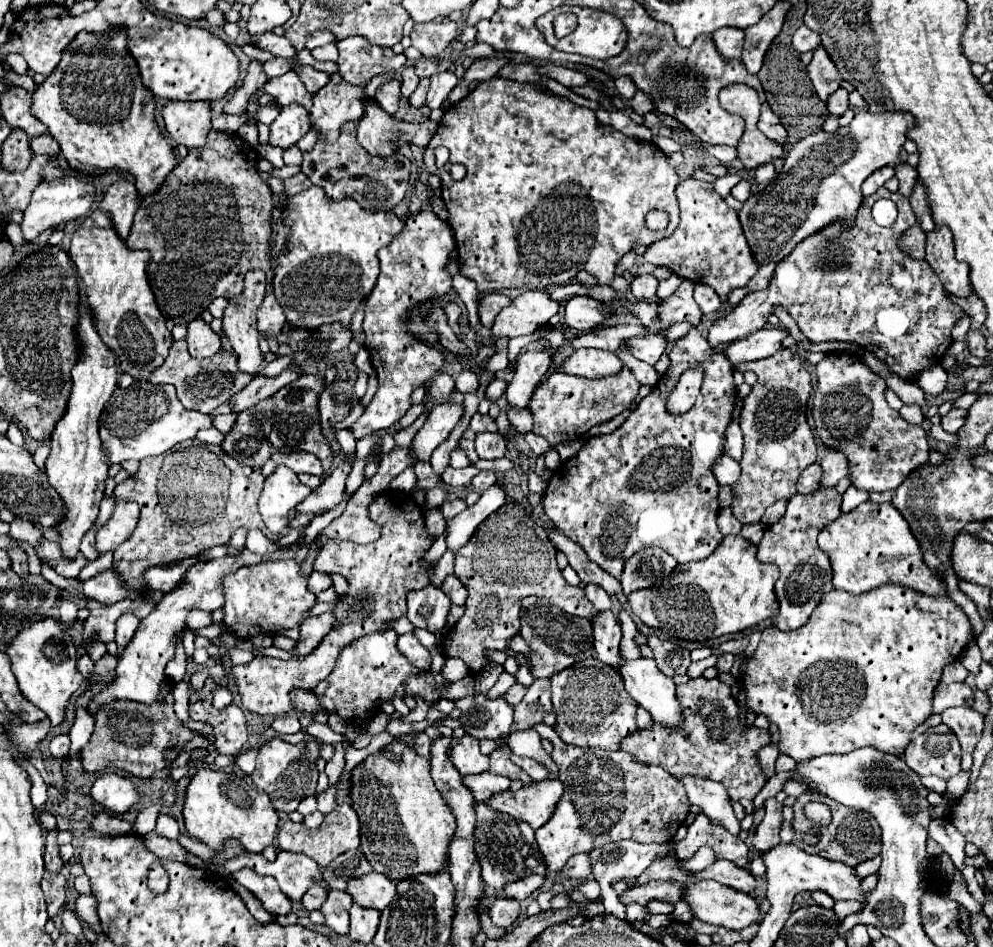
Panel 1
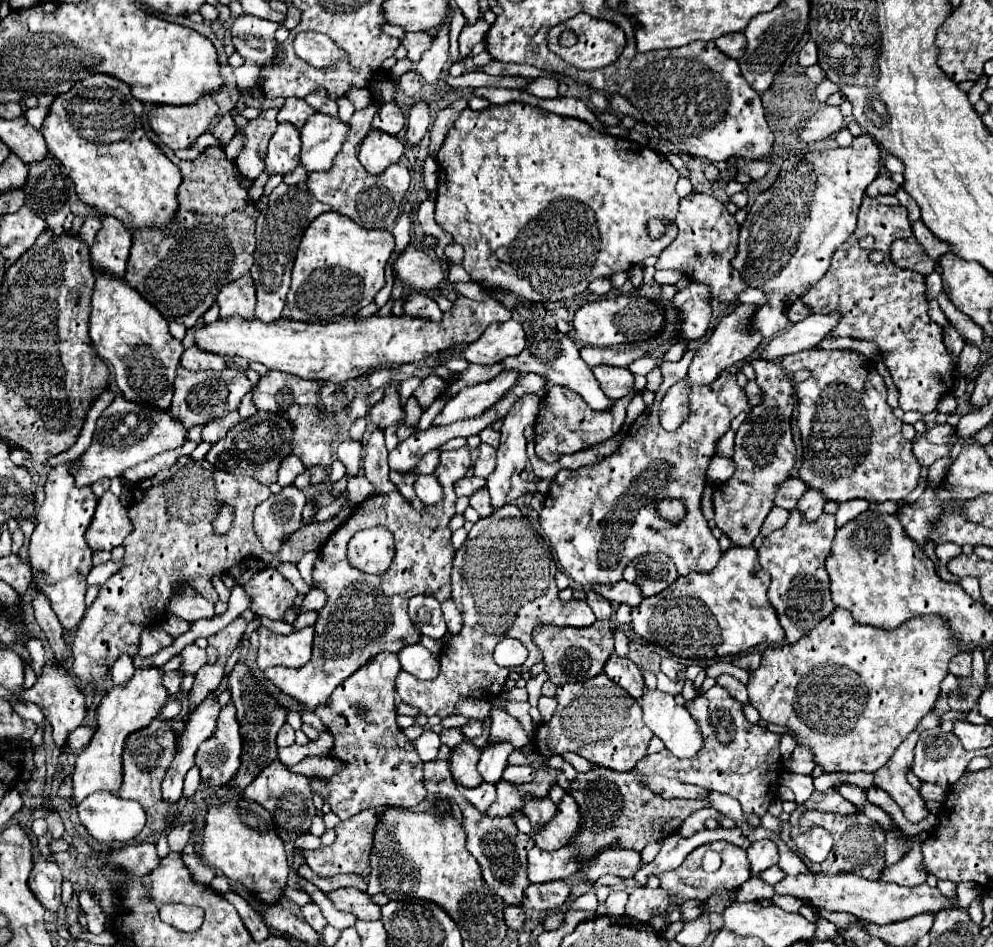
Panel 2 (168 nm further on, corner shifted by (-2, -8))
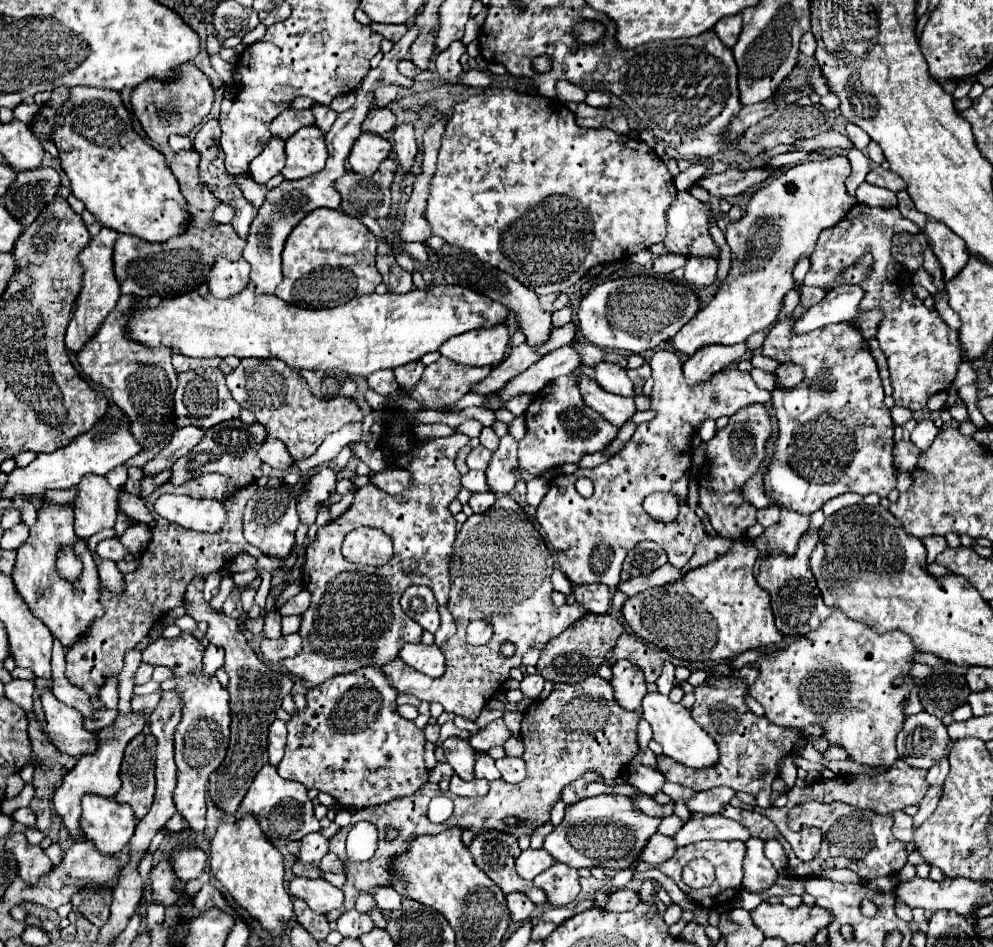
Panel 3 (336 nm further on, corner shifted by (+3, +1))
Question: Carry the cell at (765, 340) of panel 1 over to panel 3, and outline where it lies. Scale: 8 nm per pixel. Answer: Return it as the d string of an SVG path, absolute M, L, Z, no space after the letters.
M836 286L822 302L804 312L804 316L794 326L794 332L812 332L828 324L848 322L856 318L862 298L864 290L860 286Z

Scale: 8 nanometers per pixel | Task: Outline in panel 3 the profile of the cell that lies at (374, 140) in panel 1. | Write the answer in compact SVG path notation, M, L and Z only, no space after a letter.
M364 132L354 142L352 152L348 156L348 164L350 164L350 168L356 174L360 174L360 176L372 176L378 170L380 162L384 158L388 158L390 150L392 150L390 142L386 142L384 138L380 138L376 134L366 134Z

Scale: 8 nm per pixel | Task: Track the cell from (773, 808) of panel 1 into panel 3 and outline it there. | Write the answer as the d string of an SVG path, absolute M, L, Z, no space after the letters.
M750 838L746 842L746 848L748 848L748 852L746 852L746 858L744 858L742 890L760 894L760 892L768 890L776 882L778 870L764 856L764 840Z

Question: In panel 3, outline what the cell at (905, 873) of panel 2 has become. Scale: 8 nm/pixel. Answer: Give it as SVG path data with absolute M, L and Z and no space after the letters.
M932 786L926 796L920 800L918 804L918 812L914 816L914 828L918 828L924 820L930 818L930 814L936 810L938 802L940 802L940 796L942 796L942 786Z

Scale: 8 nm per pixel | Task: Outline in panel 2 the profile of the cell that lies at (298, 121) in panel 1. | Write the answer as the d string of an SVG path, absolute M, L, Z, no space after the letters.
M279 123L275 135L269 141L269 151L265 159L265 171L273 173L289 173L297 167L297 157L301 153L301 137L299 129L293 125Z

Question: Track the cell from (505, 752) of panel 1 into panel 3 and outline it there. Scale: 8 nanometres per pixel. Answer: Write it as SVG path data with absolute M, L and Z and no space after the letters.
M548 822L548 824L544 824L544 826L540 826L540 828L536 828L534 830L534 834L532 834L532 848L534 850L540 850L542 848L542 844L544 844L544 838L552 832L552 822Z

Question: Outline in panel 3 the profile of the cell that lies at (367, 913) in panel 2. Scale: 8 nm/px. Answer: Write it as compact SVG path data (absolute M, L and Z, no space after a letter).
M292 878L288 882L288 894L292 898L304 900L314 912L320 912L320 914L328 914L330 910L340 908L344 900L342 890L322 878L316 878L316 880Z

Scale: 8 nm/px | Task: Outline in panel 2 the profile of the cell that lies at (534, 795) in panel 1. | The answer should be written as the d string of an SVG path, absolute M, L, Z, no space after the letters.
M567 793L557 803L557 817L553 817L549 825L533 829L529 837L535 841L537 847L553 851L563 847L577 833L577 829L579 829L579 809L575 799Z

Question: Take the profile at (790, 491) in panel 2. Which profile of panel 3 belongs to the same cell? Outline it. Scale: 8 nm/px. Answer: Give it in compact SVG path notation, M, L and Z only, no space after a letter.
M756 472L756 476L752 476L752 480L748 480L748 484L744 484L744 500L750 500L752 506L756 506L758 510L774 504L774 500L770 500L764 494L764 486L762 486L762 472Z

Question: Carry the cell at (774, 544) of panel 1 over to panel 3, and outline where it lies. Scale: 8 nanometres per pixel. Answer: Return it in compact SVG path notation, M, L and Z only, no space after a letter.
M816 530L806 532L800 538L794 556L768 556L768 558L760 560L760 572L758 572L756 580L758 580L760 588L764 588L770 594L770 604L772 604L772 612L776 618L776 628L784 636L804 636L804 634L816 630L834 612L834 608L830 608L822 602L816 580L808 568L810 552L814 550L816 540L818 540L816 536L818 536Z

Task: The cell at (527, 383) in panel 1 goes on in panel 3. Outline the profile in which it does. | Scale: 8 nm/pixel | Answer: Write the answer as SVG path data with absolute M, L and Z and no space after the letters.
M506 434L500 438L500 446L492 456L492 462L486 470L488 484L492 492L506 494L514 488L514 484L520 480L520 468L518 468L518 442Z

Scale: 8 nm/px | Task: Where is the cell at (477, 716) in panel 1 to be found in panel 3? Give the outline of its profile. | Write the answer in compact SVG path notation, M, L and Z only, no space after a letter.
M478 756L476 758L476 766L474 766L474 776L476 778L484 778L488 782L498 780L500 778L500 772L494 766L494 758L490 758L490 756Z

